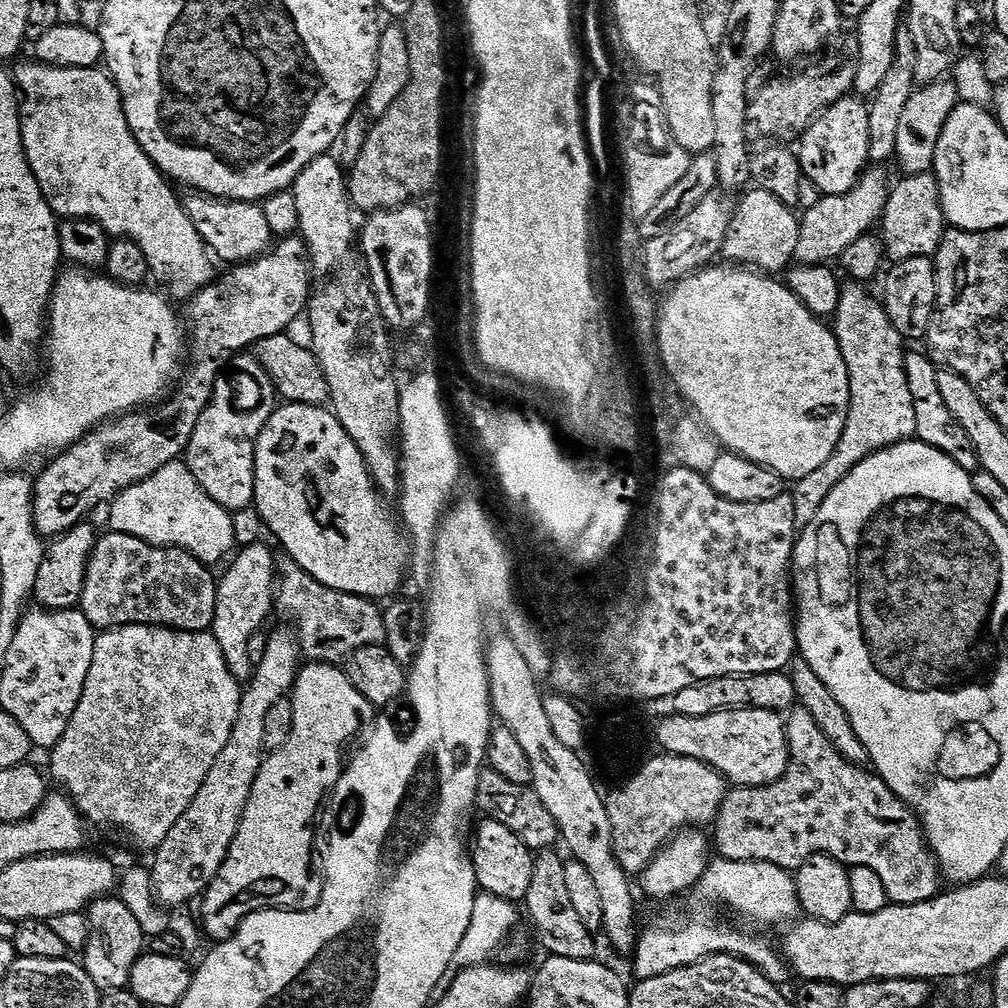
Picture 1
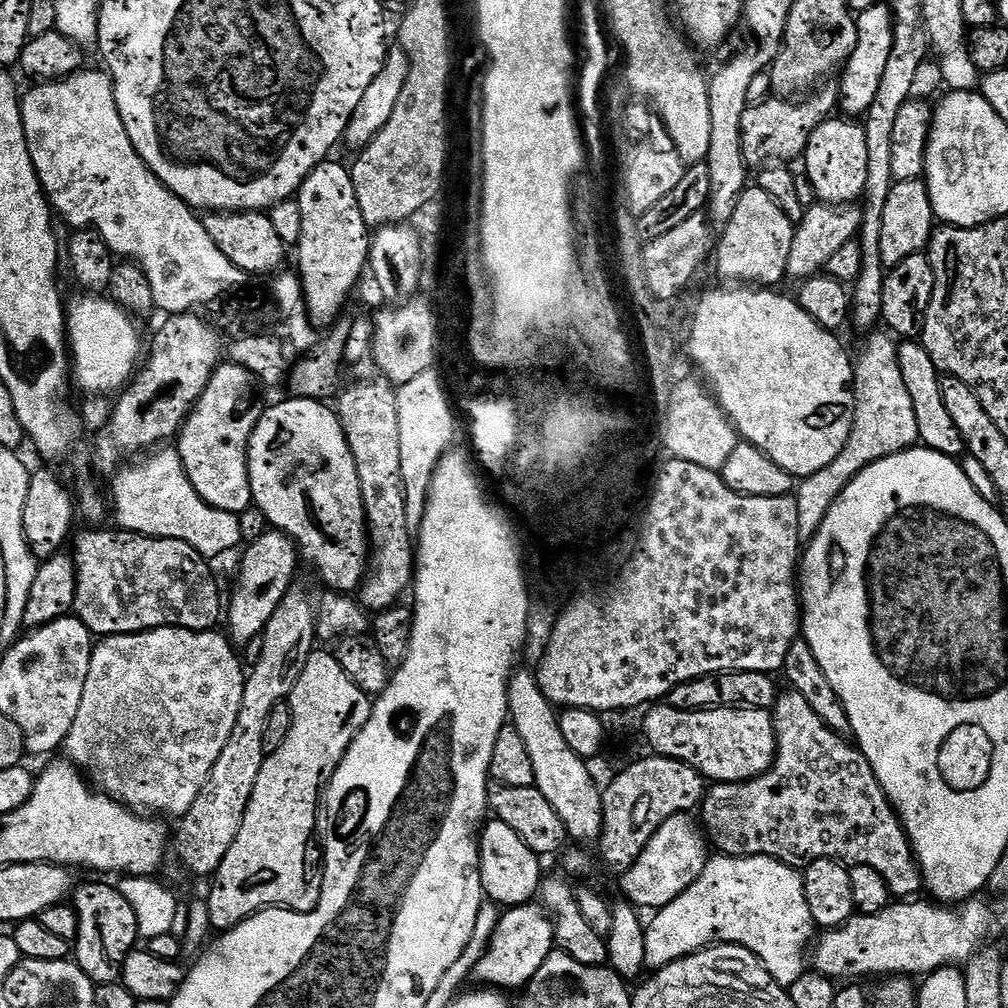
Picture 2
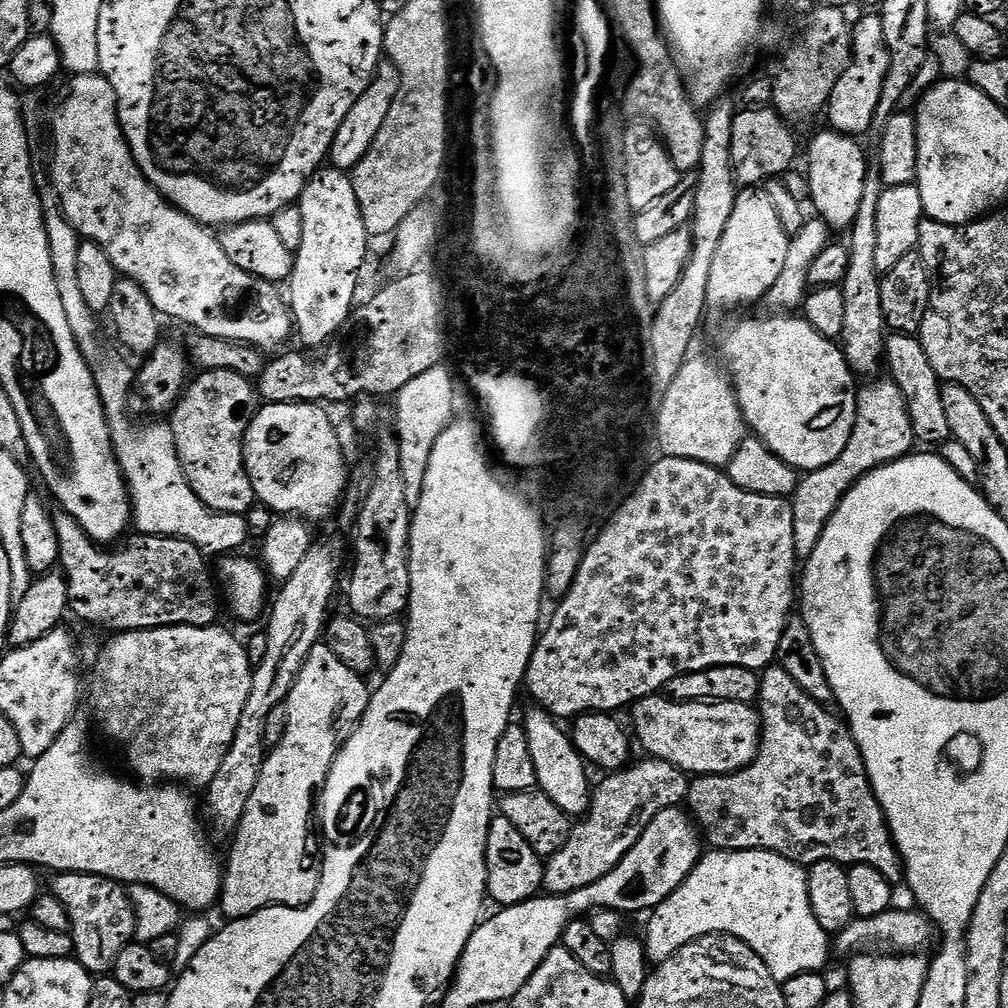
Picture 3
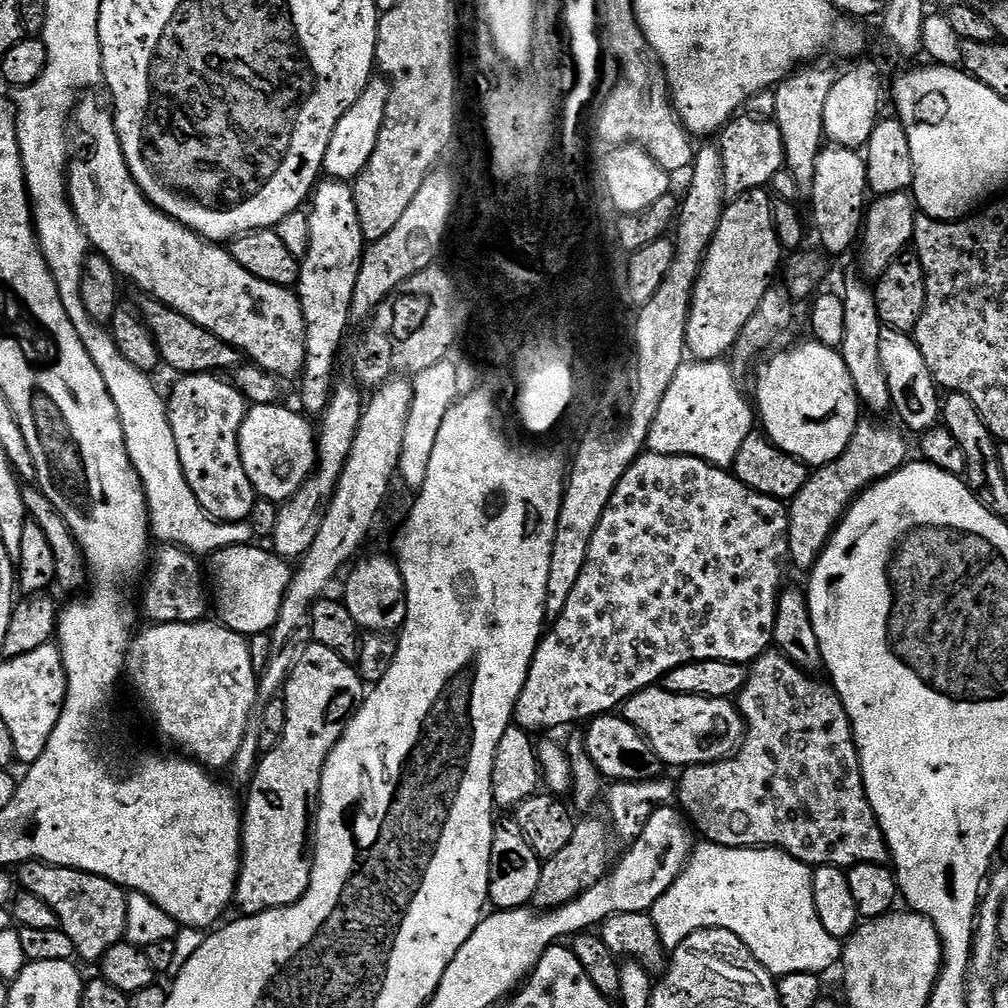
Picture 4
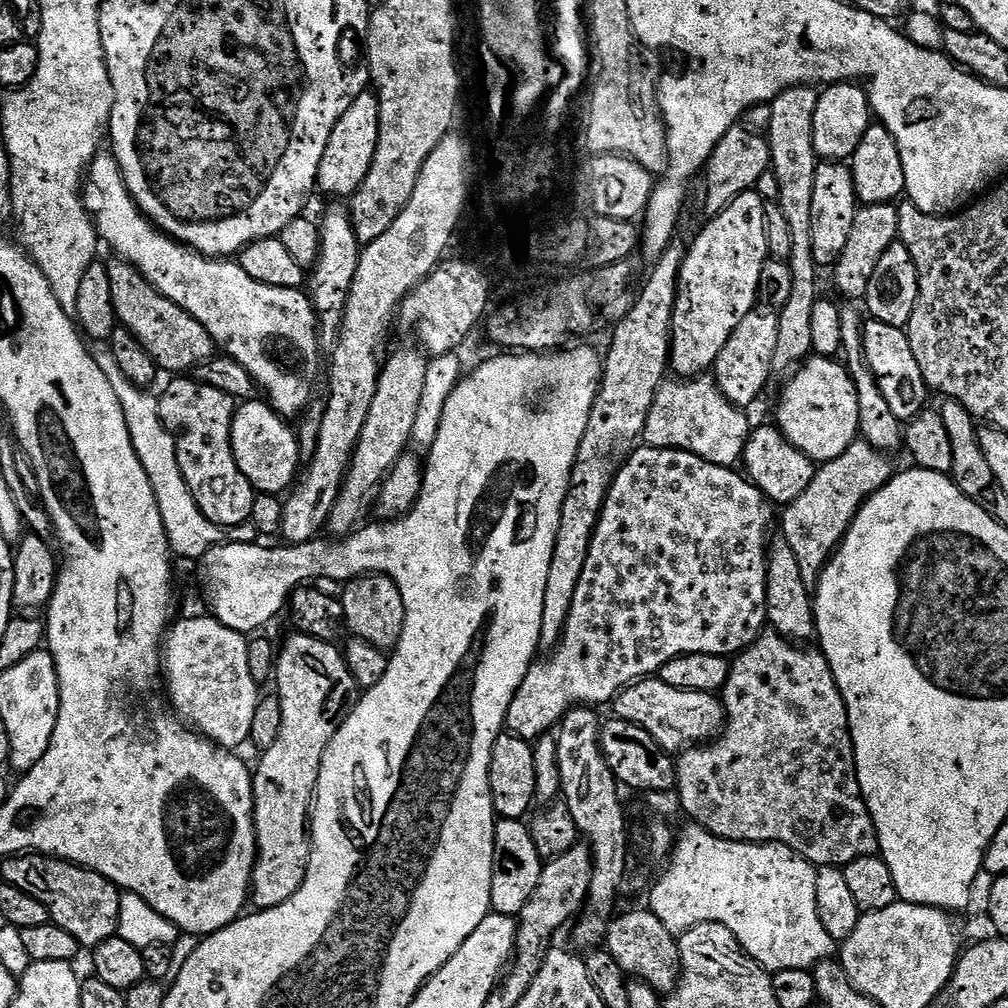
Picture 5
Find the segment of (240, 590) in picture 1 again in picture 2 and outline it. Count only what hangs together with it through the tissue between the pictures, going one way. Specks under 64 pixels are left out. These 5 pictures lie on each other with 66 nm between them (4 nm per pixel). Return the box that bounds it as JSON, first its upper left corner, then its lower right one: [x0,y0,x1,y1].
[226,530,302,646]

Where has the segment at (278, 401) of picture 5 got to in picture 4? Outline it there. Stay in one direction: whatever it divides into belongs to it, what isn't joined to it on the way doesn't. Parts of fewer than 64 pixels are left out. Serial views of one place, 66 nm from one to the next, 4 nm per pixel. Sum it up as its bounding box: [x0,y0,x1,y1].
[66,100,307,378]

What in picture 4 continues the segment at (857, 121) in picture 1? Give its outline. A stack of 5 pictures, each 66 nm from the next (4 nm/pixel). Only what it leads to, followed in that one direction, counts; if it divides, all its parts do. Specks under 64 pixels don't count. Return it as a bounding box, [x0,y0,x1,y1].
[810,147,868,258]

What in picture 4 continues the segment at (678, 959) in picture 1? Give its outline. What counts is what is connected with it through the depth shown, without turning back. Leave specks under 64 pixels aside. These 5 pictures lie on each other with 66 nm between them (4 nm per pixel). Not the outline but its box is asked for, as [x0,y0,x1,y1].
[652,842,843,977]

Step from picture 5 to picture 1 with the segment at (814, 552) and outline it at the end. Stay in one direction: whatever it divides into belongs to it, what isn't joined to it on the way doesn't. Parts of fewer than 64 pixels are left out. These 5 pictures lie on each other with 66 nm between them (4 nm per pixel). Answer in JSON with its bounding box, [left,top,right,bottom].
[791,282,916,530]

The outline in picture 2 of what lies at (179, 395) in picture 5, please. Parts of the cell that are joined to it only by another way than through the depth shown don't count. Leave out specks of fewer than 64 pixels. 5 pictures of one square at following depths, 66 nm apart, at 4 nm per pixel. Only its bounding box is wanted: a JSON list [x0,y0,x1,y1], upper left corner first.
[178,374,258,512]

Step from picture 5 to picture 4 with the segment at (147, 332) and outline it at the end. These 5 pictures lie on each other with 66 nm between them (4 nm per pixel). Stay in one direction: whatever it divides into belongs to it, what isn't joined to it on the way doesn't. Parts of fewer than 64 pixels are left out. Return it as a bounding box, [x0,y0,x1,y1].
[142,298,242,374]

